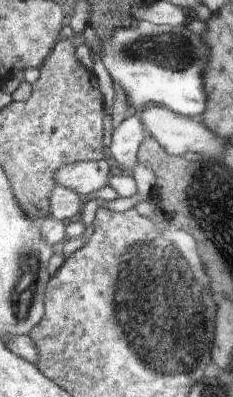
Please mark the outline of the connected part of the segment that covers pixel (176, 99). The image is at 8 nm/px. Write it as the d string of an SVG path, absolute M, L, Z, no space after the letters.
M145 20L132 21L127 27L114 29L107 39L99 38L100 52L94 49L94 40L98 35L92 27L87 26L79 37L89 47L92 58L94 54L100 56L104 68L108 70L113 82L124 91L133 111L147 105L160 105L175 111L176 114L200 116L208 108L203 70L207 69L207 62L210 61L210 51L207 50L207 43L203 42L203 36L189 32L187 25L155 25Z

